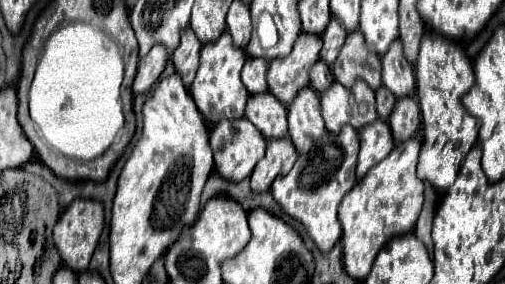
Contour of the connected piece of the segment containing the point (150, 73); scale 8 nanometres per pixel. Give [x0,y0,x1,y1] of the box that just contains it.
[133,44,169,94]

